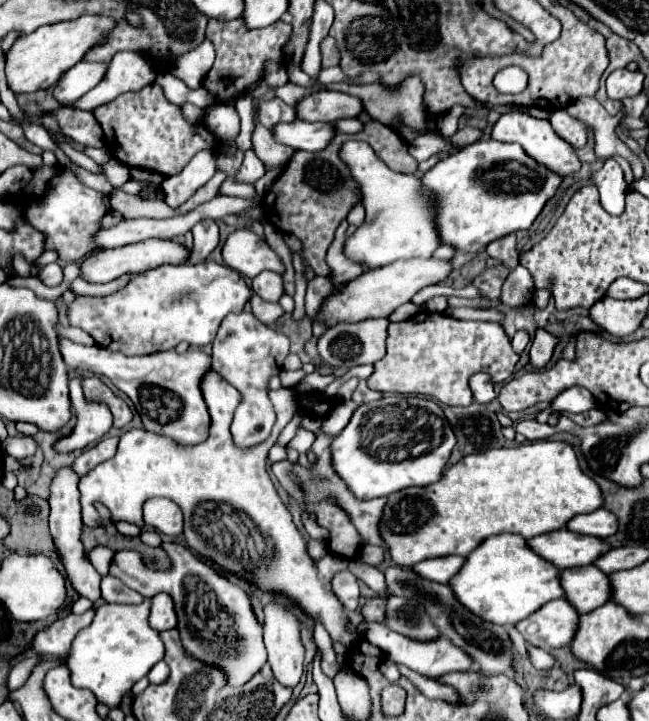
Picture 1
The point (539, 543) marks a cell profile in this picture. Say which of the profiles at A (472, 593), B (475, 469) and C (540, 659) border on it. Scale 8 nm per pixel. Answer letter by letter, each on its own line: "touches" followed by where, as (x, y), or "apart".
A: touches (540, 556)
B: touches (544, 533)
C: apart

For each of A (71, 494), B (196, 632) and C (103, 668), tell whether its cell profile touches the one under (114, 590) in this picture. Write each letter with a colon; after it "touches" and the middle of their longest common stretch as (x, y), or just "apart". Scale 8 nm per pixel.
A: touches (100, 589)
B: touches (128, 586)
C: touches (124, 604)

